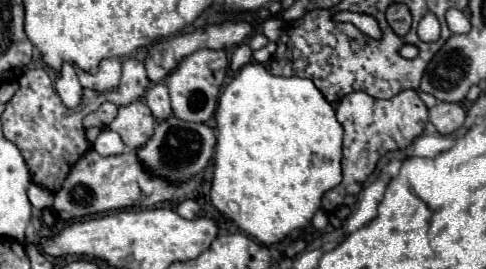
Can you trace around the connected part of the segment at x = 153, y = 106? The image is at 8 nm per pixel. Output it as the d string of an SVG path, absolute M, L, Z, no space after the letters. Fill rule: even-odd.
M155 83L147 89L145 93L147 99L147 107L151 109L153 117L157 119L167 119L171 117L171 103L169 103L169 93L167 87L163 83Z

